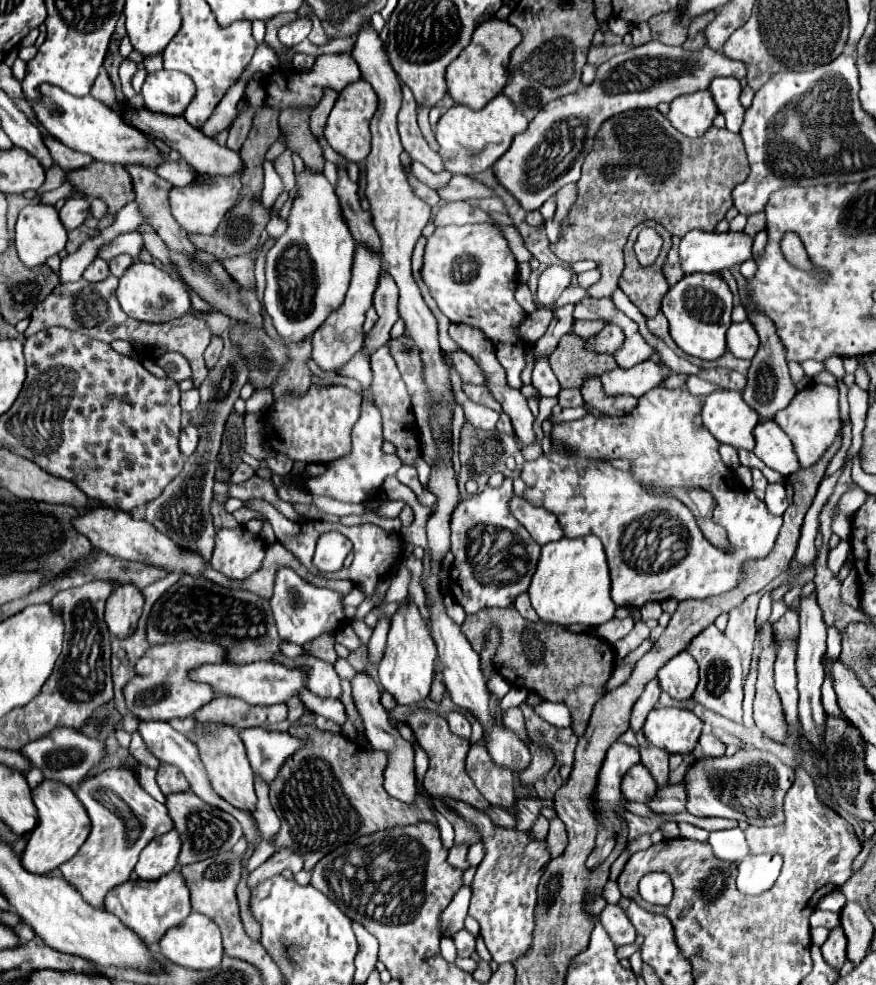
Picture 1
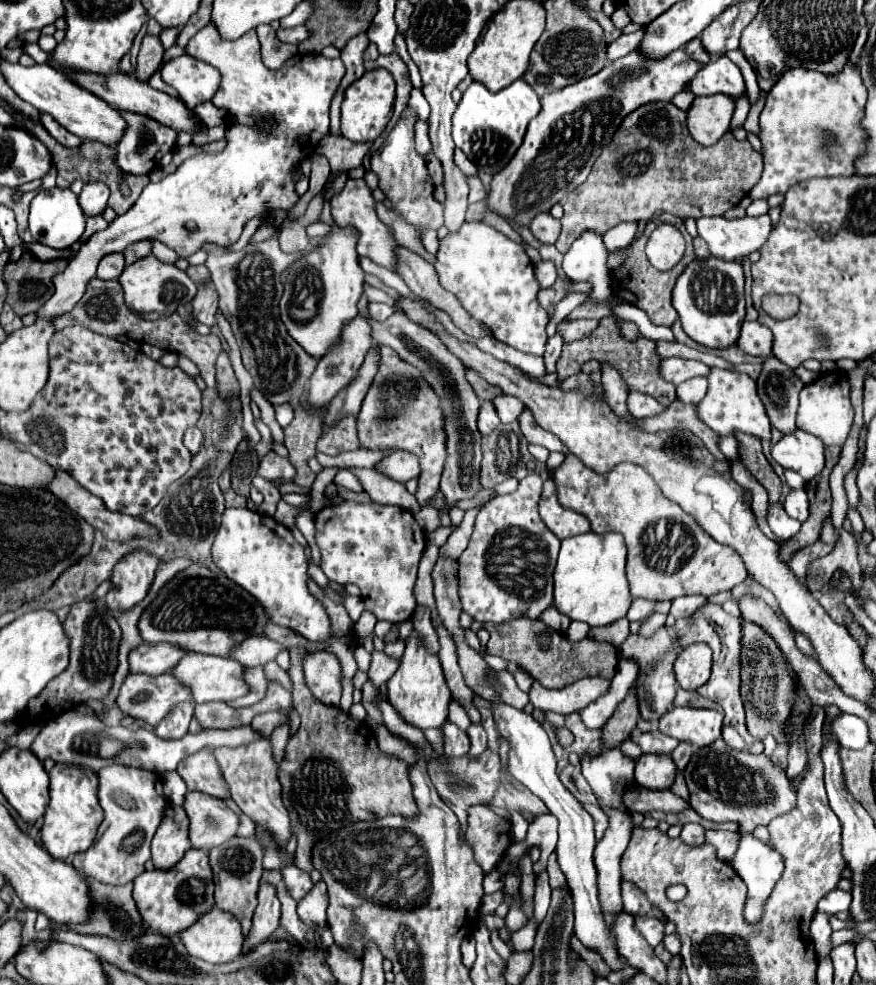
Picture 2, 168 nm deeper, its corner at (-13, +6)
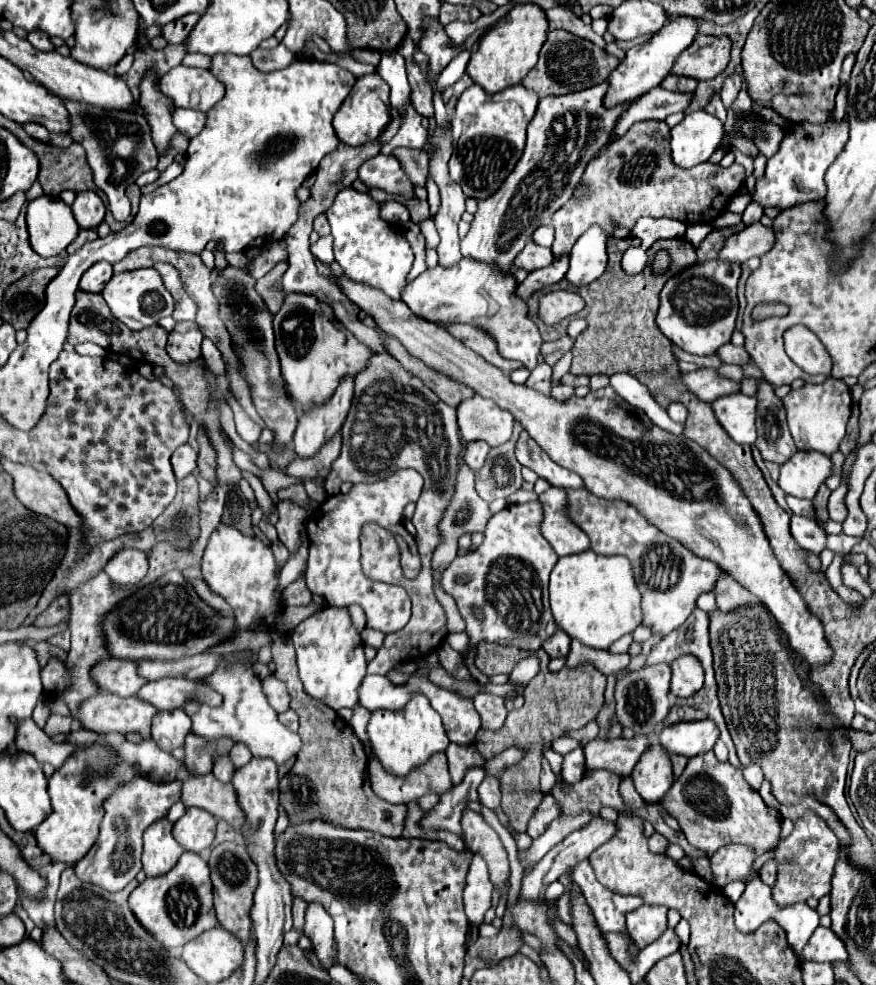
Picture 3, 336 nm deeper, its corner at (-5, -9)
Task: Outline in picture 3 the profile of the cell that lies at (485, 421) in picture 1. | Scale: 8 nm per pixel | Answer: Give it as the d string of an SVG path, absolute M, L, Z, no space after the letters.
M475 440L475 442L471 442L469 448L467 448L465 462L467 462L473 470L477 470L477 468L481 468L481 464L485 462L485 456L487 456L489 450L491 450L491 446L489 446L485 440Z

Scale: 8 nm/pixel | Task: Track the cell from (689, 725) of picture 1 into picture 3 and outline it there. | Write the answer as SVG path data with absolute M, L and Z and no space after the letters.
M713 720L699 722L679 722L673 726L665 726L657 736L659 744L669 754L681 754L693 758L697 754L705 754L715 746L719 738L719 728Z

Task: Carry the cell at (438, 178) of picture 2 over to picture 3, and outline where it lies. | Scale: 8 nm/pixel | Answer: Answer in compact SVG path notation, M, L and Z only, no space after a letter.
M397 148L397 150L393 150L393 154L401 156L401 164L405 164L405 172L407 172L409 180L413 180L415 186L425 188L427 176L429 176L425 150L423 152L409 152L409 148Z

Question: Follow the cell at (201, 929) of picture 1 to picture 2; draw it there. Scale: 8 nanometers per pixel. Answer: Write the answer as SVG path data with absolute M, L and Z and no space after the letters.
M217 907L205 913L179 937L193 957L207 963L229 963L239 957L243 947L239 921Z

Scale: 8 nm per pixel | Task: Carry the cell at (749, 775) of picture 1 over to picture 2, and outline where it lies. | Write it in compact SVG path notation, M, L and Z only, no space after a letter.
M723 739L695 751L683 775L691 793L689 807L707 821L737 823L739 833L753 833L759 825L767 827L773 817L789 813L795 805L795 791L785 771L773 765L765 755L731 749Z

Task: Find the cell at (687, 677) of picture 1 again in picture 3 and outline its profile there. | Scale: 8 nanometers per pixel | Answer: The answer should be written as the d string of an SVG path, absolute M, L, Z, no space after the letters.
M681 656L671 664L671 694L689 698L703 686L703 668L695 656Z

